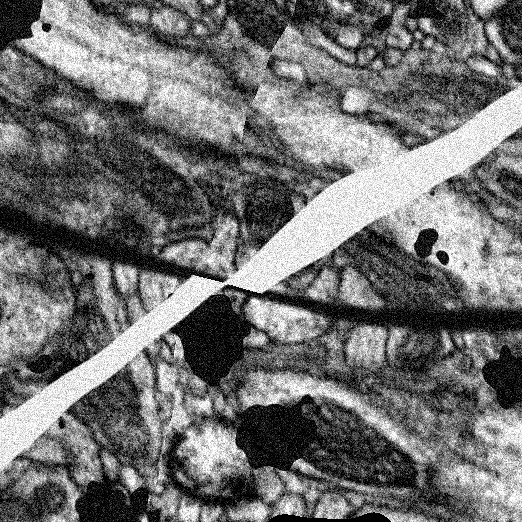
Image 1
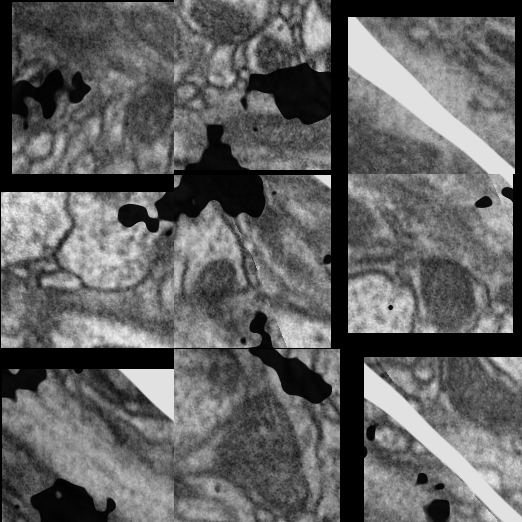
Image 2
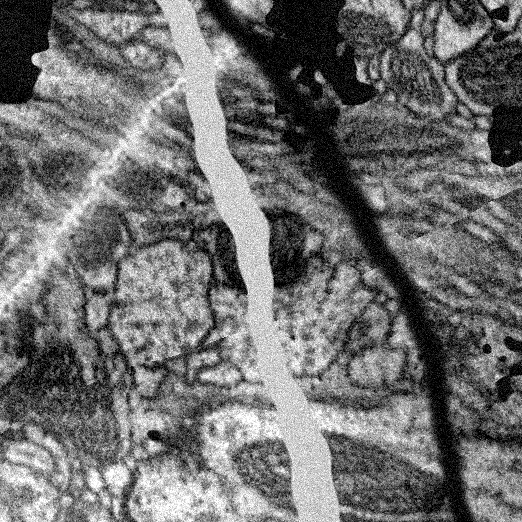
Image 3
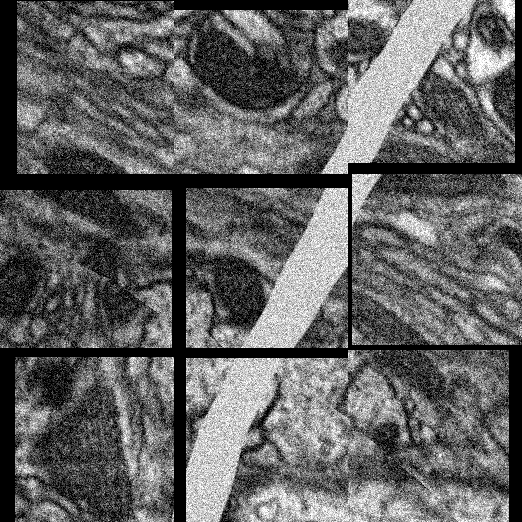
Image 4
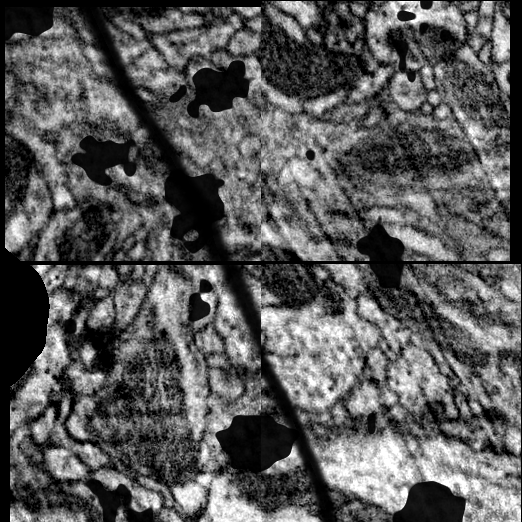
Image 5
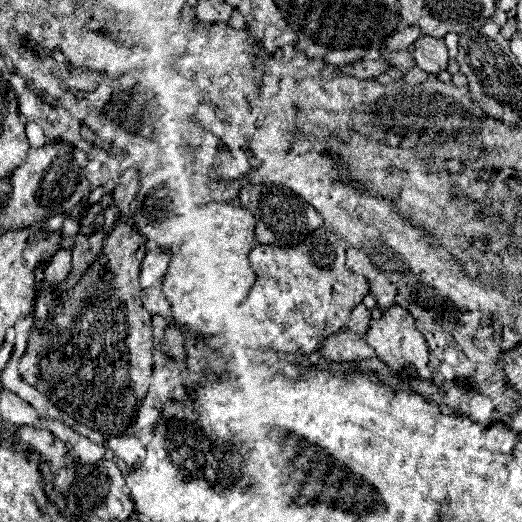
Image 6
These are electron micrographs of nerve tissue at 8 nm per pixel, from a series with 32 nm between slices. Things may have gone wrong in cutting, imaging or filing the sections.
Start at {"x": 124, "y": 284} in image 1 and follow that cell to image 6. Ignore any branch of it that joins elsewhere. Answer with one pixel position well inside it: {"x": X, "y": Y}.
{"x": 156, "y": 264}

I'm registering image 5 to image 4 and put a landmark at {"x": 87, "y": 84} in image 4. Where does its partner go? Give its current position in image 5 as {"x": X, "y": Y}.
{"x": 153, "y": 99}

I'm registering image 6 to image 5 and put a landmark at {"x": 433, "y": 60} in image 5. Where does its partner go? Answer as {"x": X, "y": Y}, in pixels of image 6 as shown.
{"x": 457, "y": 28}

